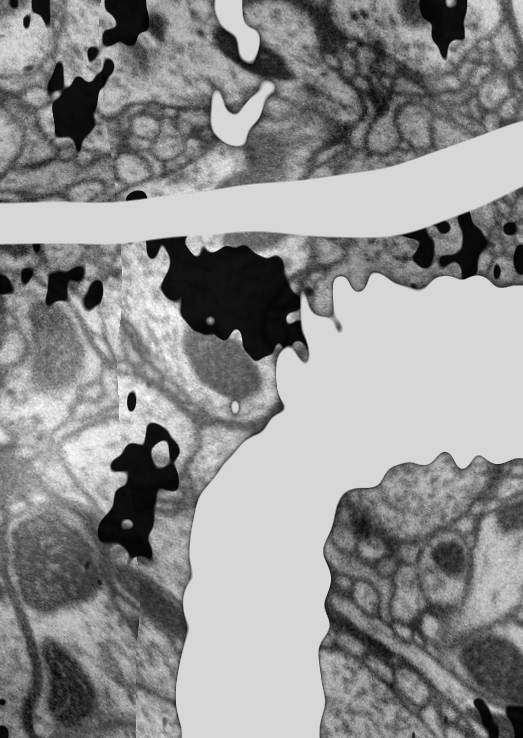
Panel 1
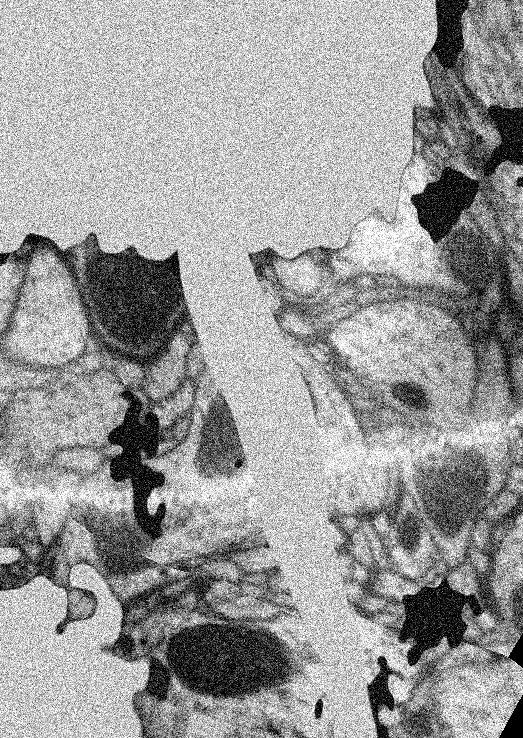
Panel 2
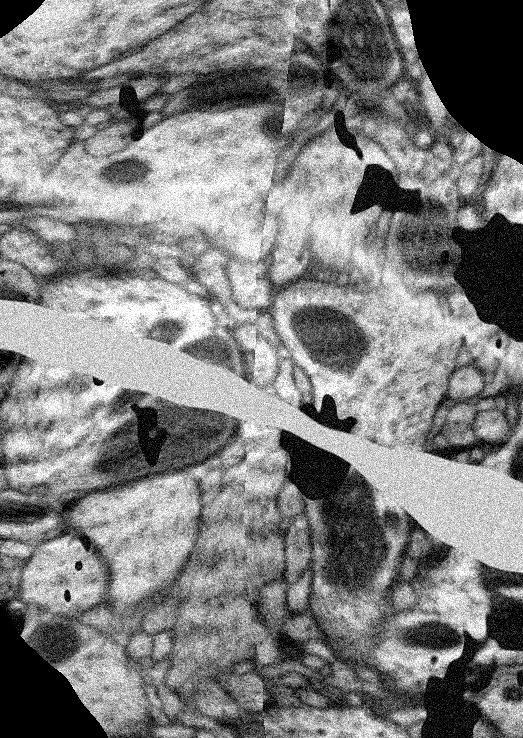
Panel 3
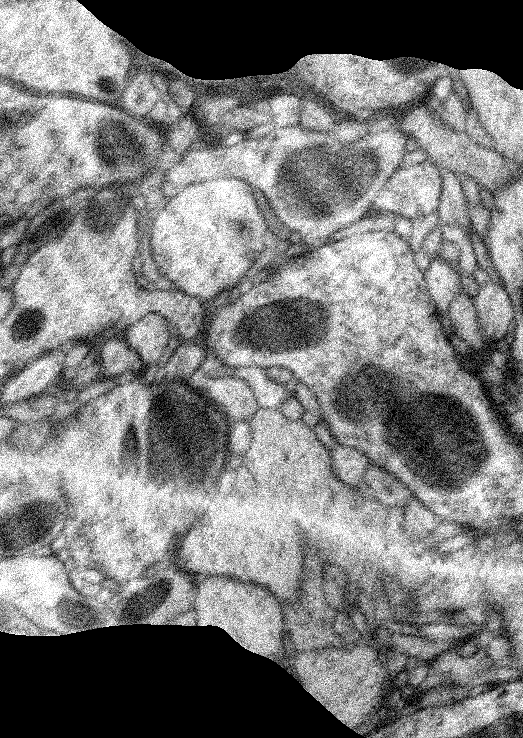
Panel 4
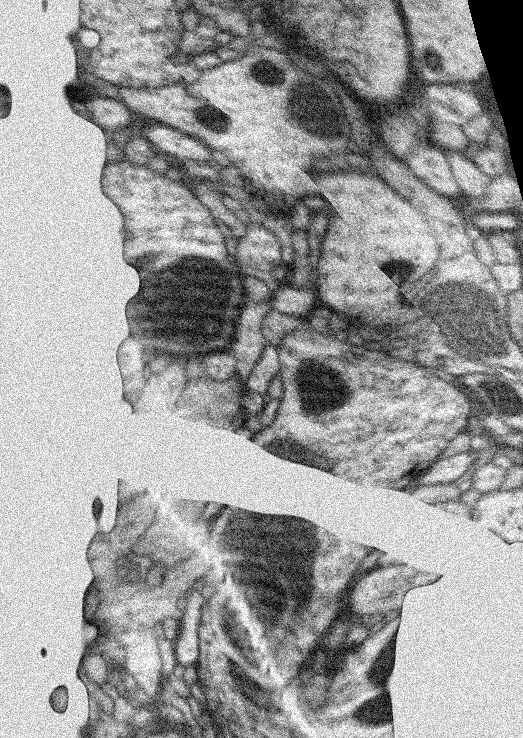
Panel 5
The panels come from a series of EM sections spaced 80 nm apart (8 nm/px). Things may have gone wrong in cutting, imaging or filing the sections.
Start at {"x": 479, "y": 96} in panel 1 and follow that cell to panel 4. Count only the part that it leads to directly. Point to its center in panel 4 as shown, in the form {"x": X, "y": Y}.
{"x": 447, "y": 666}

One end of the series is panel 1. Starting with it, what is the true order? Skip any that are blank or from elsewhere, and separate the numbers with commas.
1, 3, 4, 2, 5

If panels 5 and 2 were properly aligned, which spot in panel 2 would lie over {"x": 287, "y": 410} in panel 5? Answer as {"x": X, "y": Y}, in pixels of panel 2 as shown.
{"x": 180, "y": 453}

